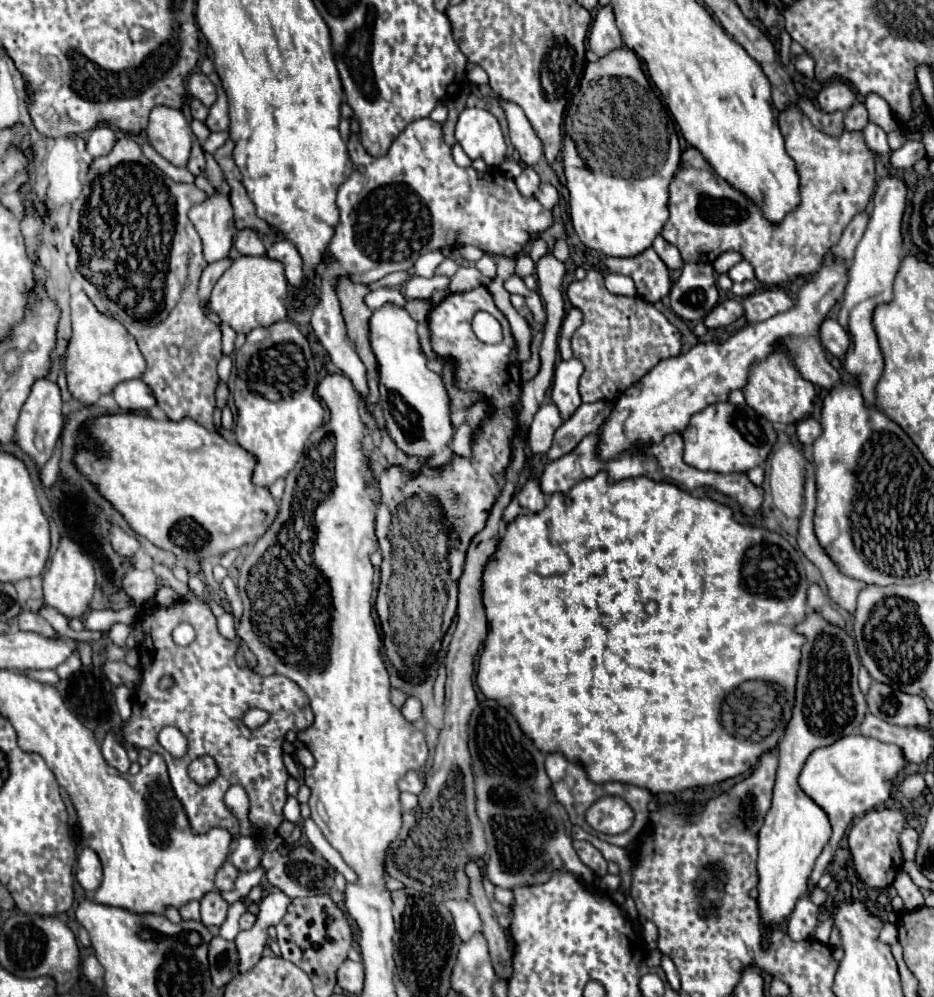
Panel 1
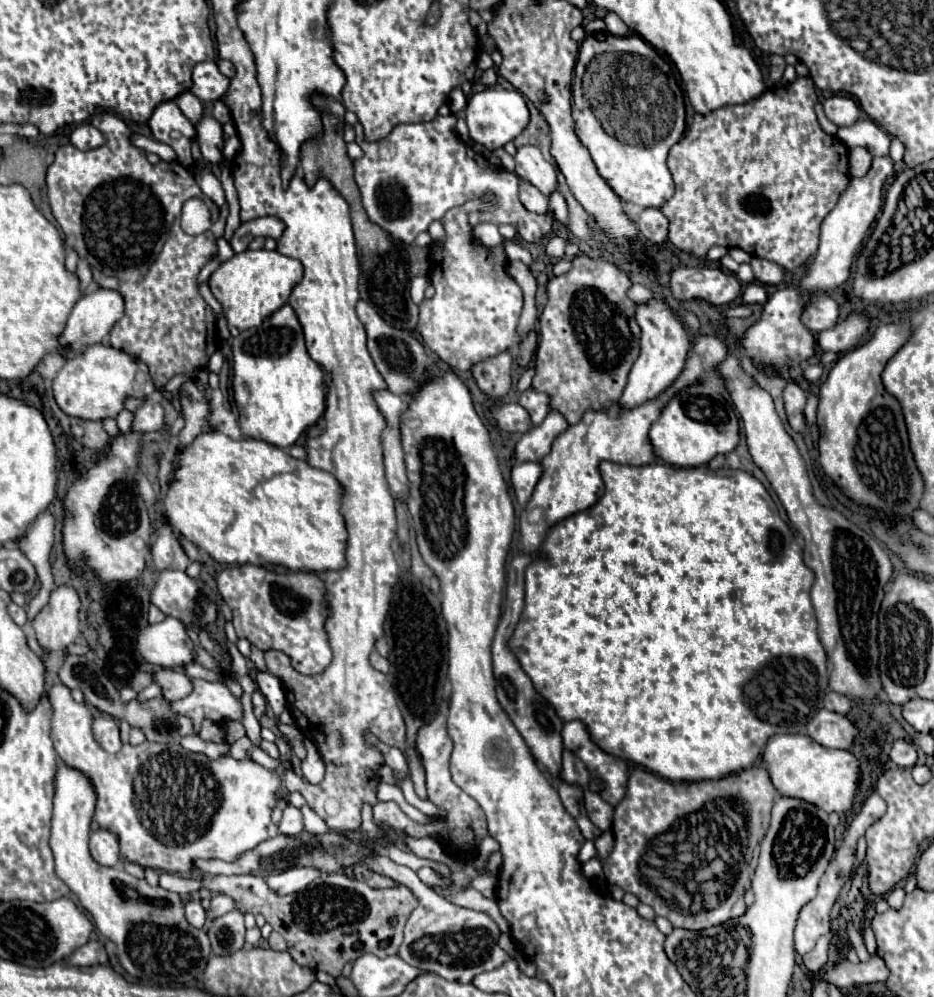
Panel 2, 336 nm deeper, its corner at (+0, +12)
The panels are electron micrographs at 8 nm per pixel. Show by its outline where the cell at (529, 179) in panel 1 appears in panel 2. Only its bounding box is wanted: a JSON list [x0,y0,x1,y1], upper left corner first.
[519,179,549,213]

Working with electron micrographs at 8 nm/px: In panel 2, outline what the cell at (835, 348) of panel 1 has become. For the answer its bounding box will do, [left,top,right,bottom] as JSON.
[801,293,839,333]

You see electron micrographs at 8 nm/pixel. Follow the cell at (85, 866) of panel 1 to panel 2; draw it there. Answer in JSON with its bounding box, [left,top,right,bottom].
[89,829,119,867]

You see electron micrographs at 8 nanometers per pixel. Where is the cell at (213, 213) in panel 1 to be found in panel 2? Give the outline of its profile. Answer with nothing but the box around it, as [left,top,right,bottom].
[195,113,223,163]

